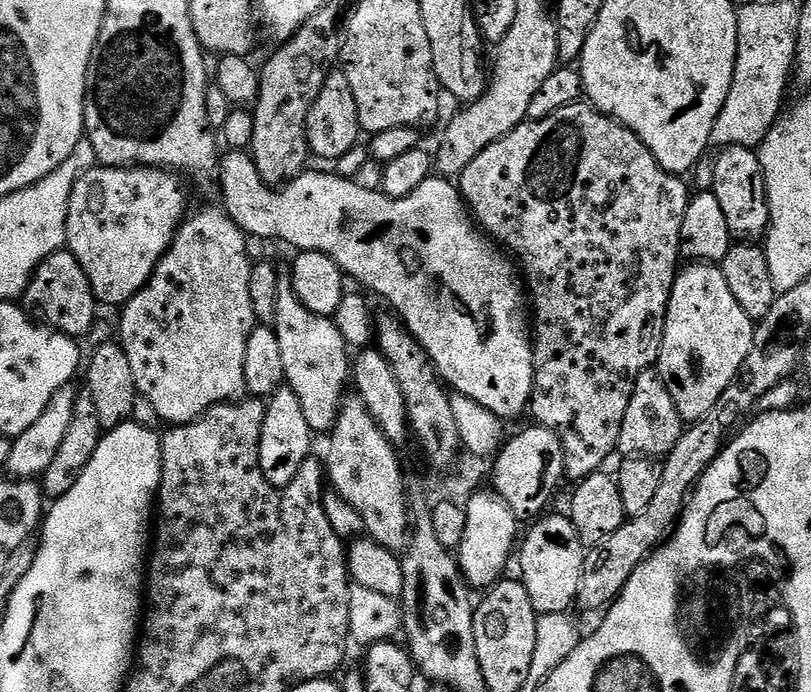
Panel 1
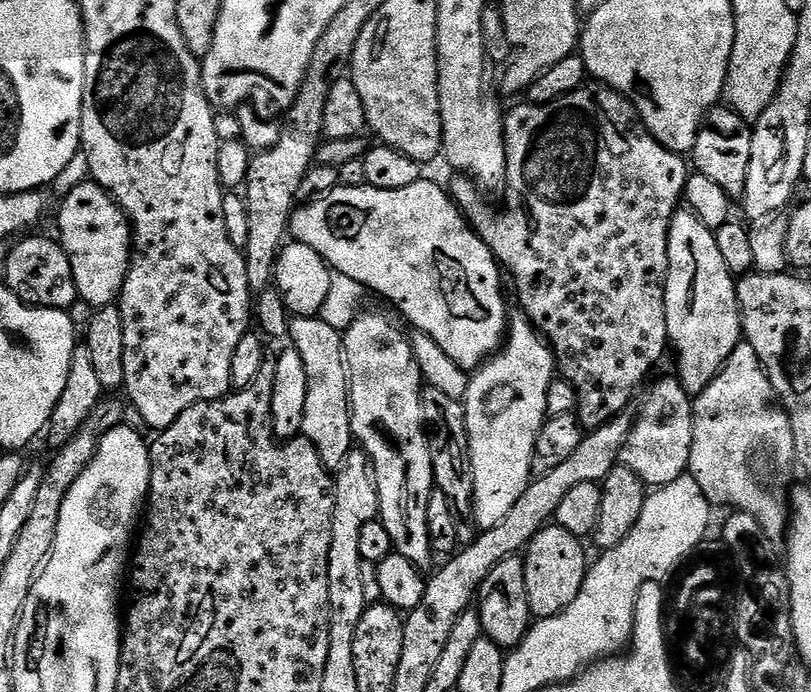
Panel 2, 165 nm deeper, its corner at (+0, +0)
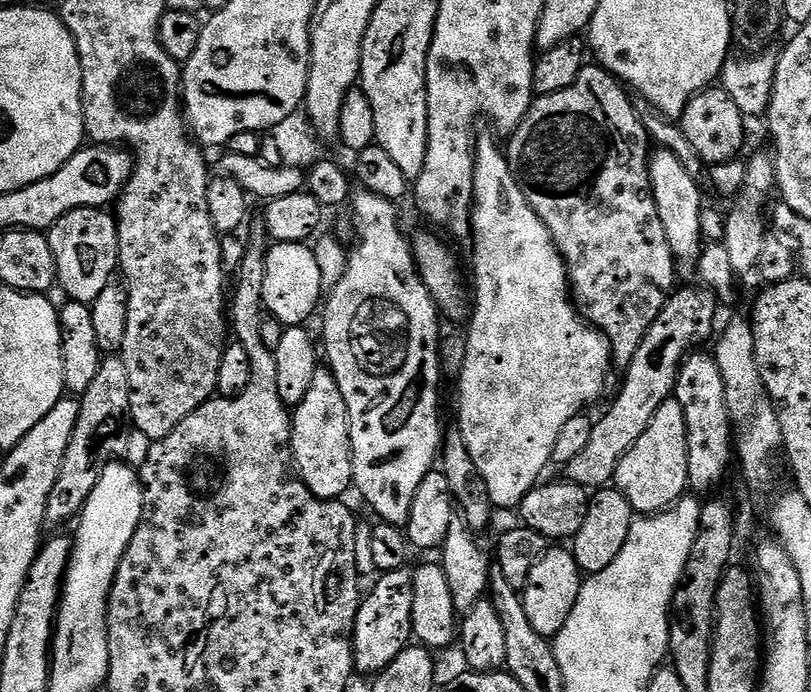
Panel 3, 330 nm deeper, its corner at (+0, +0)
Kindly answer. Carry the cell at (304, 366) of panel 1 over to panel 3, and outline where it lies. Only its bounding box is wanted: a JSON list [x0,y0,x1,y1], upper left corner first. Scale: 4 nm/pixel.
[292,366,353,500]

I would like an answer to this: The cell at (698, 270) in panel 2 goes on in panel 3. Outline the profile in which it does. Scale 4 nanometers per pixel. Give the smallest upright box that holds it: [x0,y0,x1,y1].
[648,150,702,277]

